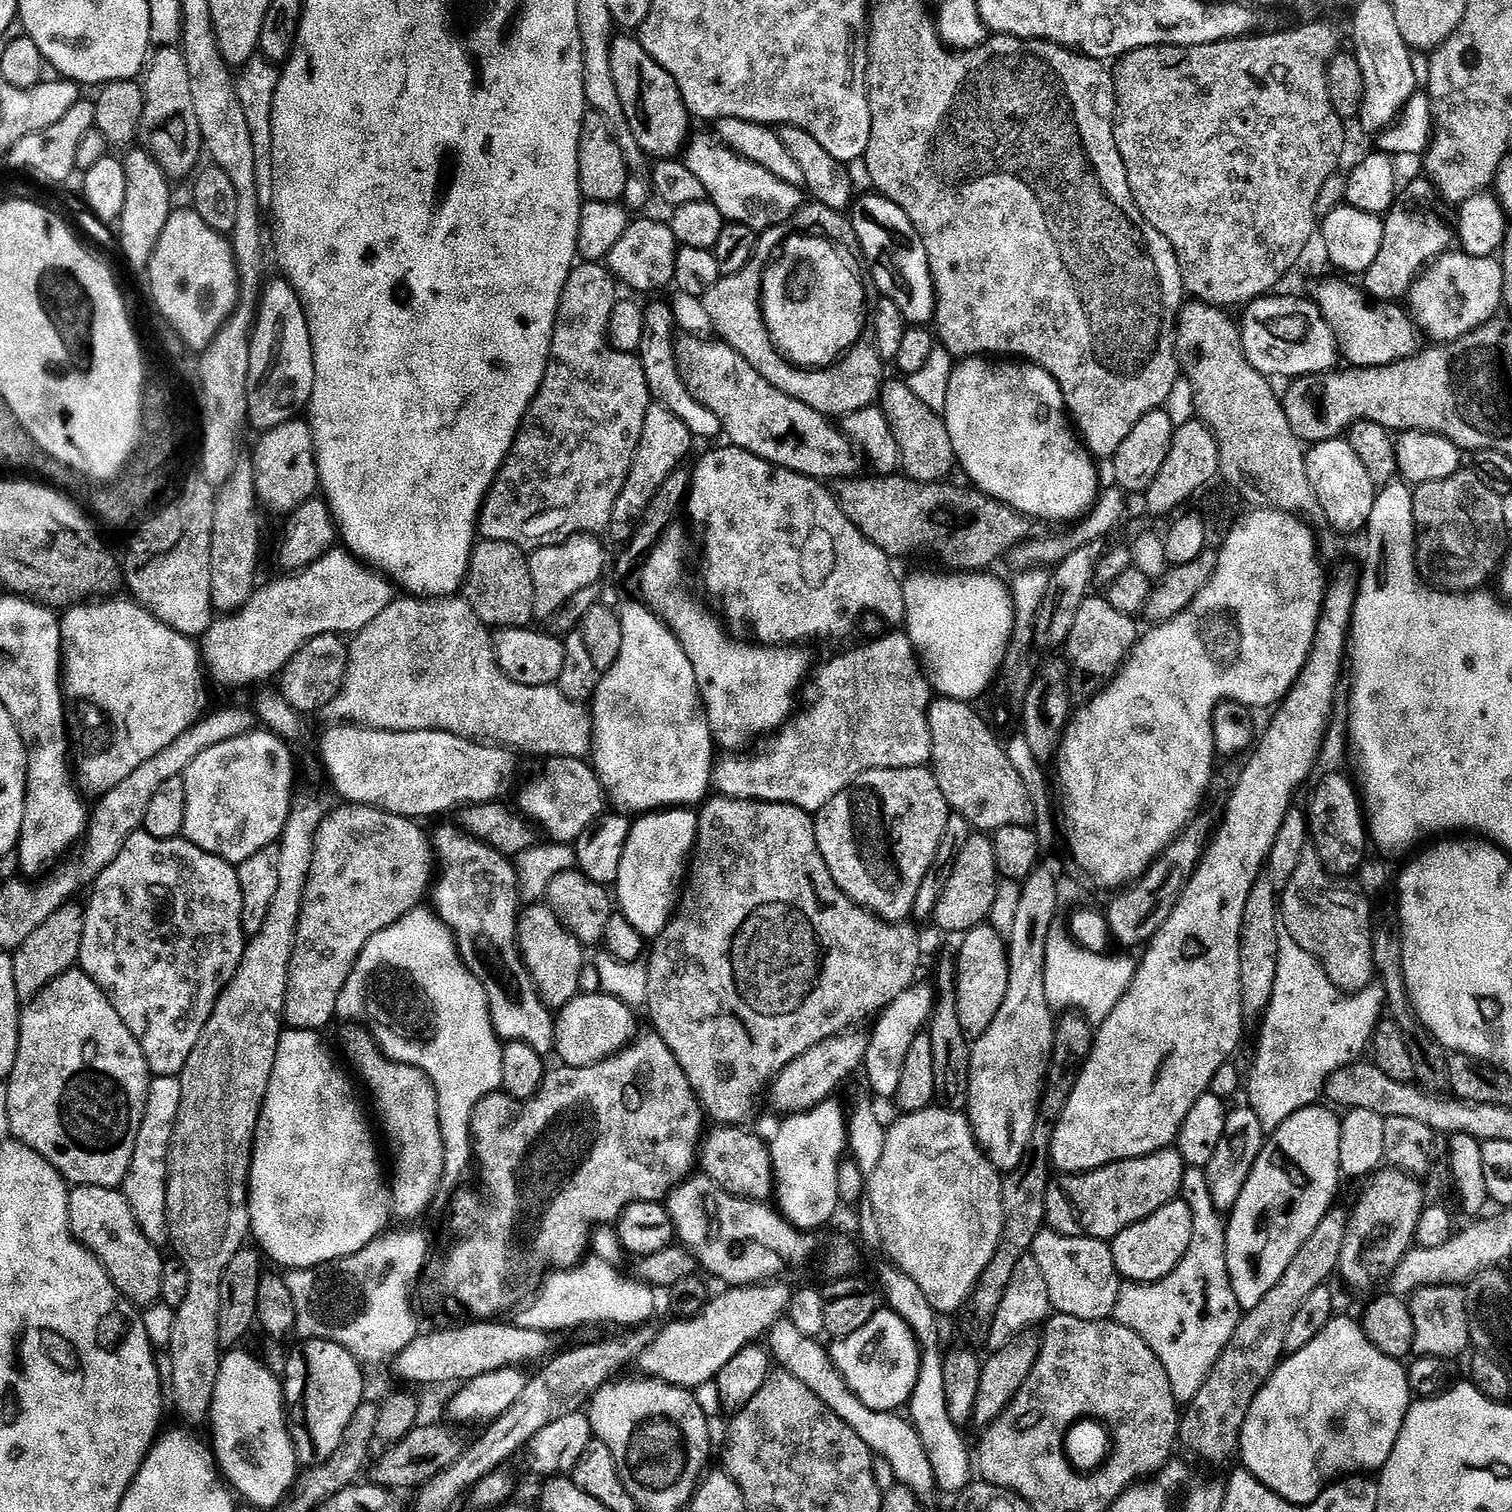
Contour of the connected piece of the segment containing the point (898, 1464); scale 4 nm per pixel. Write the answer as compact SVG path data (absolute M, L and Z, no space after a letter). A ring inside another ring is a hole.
M788 1319L777 1321L769 1329L768 1345L771 1357L780 1364L783 1371L790 1373L792 1377L799 1381L822 1399L823 1404L838 1415L846 1425L866 1442L871 1451L881 1459L890 1462L894 1470L896 1481L903 1487L908 1487L921 1497L928 1497L930 1493L935 1493L936 1479L933 1474L933 1466L930 1464L929 1455L926 1454L925 1447L922 1446L921 1436L913 1427L911 1421L898 1417L897 1413L880 1412L870 1410L854 1393L845 1382L844 1375L837 1370L836 1364L831 1358L831 1353L820 1344L816 1338L800 1332L796 1326Z

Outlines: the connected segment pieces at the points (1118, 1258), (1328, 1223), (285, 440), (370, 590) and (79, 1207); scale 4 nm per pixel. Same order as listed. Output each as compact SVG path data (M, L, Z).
M1181 1198L1171 1200L1142 1222L1126 1226L1110 1241L1114 1266L1125 1281L1134 1284L1153 1284L1166 1278L1182 1262L1194 1234L1194 1218L1190 1206Z
M1333 1210L1325 1214L1318 1230L1310 1234L1294 1262L1290 1262L1286 1274L1282 1274L1278 1286L1274 1286L1274 1290L1270 1290L1254 1310L1241 1315L1234 1338L1230 1338L1202 1390L1198 1390L1183 1413L1178 1437L1181 1445L1185 1444L1190 1451L1208 1460L1224 1460L1231 1452L1233 1455L1237 1451L1240 1431L1246 1422L1246 1414L1250 1414L1254 1398L1258 1398L1262 1386L1266 1386L1276 1367L1285 1359L1286 1334L1298 1310L1314 1290L1327 1285L1331 1276L1337 1275L1342 1246L1346 1242L1348 1218L1347 1211Z
M289 419L276 428L267 429L250 454L256 475L256 498L272 512L291 514L313 499L318 488L316 462L312 451L312 430L303 419Z
M336 551L326 552L301 572L284 576L268 586L261 585L236 613L244 622L240 644L248 644L250 648L252 640L256 640L256 644L264 640L264 644L272 648L272 652L268 652L268 680L277 677L306 642L320 636L350 636L360 632L393 602L391 583L385 577L372 576L374 574L355 557Z
M81 1184L71 1189L68 1200L70 1202L72 1233L75 1234L77 1240L88 1251L94 1253L100 1259L100 1263L103 1264L105 1270L116 1284L116 1287L119 1288L120 1295L131 1300L137 1306L152 1304L158 1298L160 1300L164 1292L165 1257L160 1257L160 1254L162 1254L161 1249L152 1244L140 1228L135 1218L135 1212L128 1204L128 1200L123 1191L114 1188Z

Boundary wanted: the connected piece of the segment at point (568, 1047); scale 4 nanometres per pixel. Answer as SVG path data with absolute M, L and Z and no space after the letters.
M603 991L588 992L573 998L554 1016L554 1052L555 1055L560 1055L559 1063L569 1068L588 1068L591 1064L613 1056L615 1052L621 1052L628 1047L634 1036L632 1027L636 1020L632 1017L632 1012L629 1005Z

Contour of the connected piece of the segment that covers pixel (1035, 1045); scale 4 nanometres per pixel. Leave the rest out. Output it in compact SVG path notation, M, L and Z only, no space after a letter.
M1008 932L1006 943L1008 945L1008 993L998 1010L998 1018L994 1018L994 1022L990 1024L990 1030L986 1030L986 1034L982 1034L971 1045L966 1105L968 1124L972 1128L976 1143L980 1145L981 1152L988 1157L988 1161L997 1170L1011 1170L1018 1167L1020 1165L1020 1159L1024 1157L1024 1151L1028 1149L1028 1143L1034 1134L1036 1115L1040 1113L1040 1094L1044 1079L1048 1077L1048 1065L1052 1063L1052 1050L1055 1046L1055 1034L1057 1030L1057 1021L1055 1019L1052 1020L1054 1011L1048 1004L1046 986L1044 985L1044 959L1046 958L1046 946L1048 945L1048 939L1045 938L1044 932L1028 932L1028 936L1020 936L1020 940L1016 940L1016 936Z

